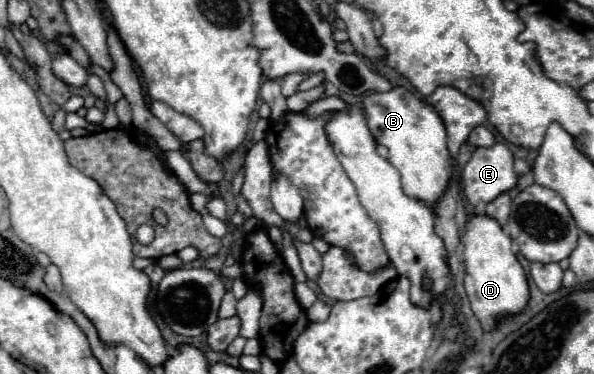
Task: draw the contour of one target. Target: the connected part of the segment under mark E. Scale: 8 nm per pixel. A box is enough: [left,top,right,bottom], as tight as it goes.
[461,144,517,206]

